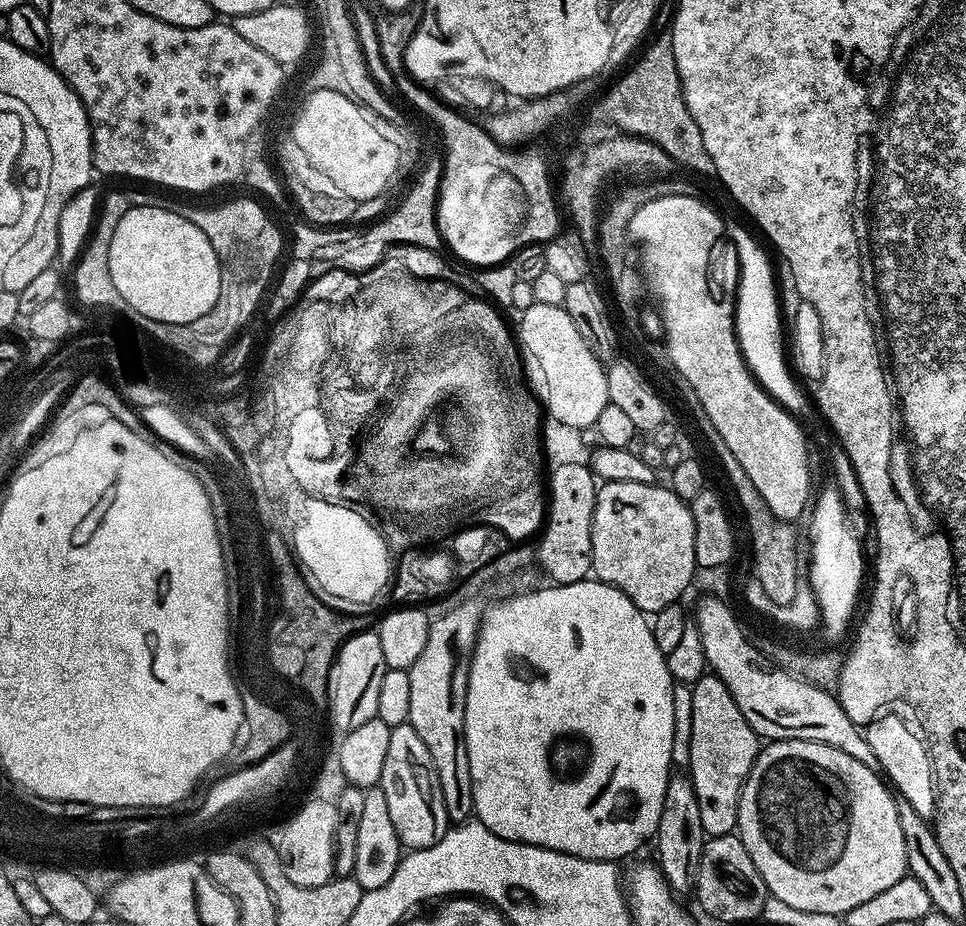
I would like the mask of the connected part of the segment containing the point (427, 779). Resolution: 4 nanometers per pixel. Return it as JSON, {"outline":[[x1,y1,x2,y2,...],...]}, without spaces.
{"outline":[[399,724,390,734,390,747,382,766,379,788,386,794,386,807,390,809,390,822,405,849,429,848,447,834,450,821,446,802,442,802,442,786,432,765,426,742,418,738,412,724]]}

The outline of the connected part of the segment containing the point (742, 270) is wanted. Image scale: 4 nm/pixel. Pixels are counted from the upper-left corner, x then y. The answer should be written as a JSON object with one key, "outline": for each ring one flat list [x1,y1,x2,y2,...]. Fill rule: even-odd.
{"outline":[[729,221,726,226,726,236,734,244,738,260,738,290,733,321,734,336,739,342,743,363,747,365,757,385,763,388,783,411,805,425,812,424,818,420,817,409,811,399,809,397,807,399,798,388,796,384,798,382,788,367,785,345,784,348,782,346,784,326,779,313,778,286,772,262,769,262,759,244,740,225]]}

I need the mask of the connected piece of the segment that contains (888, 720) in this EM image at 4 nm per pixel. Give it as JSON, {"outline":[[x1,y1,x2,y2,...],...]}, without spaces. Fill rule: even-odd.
{"outline":[[887,715,877,716,866,726,870,750,874,750,879,771,886,777,895,795,910,802,910,806,914,806,914,814,931,821,936,815,936,774,932,771,932,754,915,727,908,728,907,722,900,716]]}

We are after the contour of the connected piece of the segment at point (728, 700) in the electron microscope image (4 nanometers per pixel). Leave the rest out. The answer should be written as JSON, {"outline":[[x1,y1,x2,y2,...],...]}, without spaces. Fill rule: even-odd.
{"outline":[[705,674,703,678,691,685,691,689,694,710,693,726,690,731,690,762,686,772,693,784,694,794,697,795,705,837,730,835,737,831,736,819,740,805,740,791,744,785,744,779,748,777,754,766,756,755,760,753,762,740,756,735,750,722,746,722,742,710,738,710,738,702,734,702,730,690,726,690,726,682,722,682,714,674]]}

